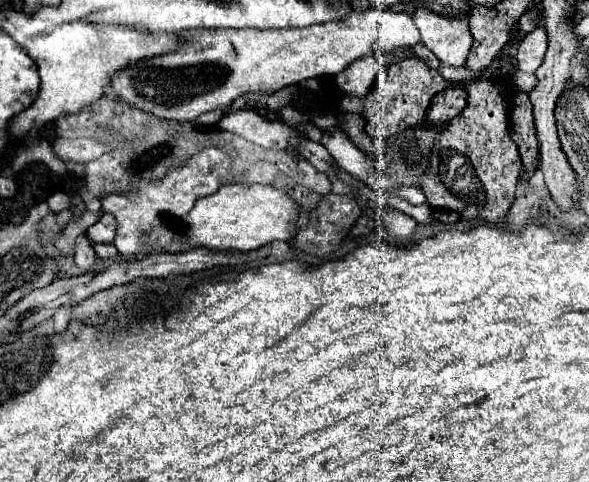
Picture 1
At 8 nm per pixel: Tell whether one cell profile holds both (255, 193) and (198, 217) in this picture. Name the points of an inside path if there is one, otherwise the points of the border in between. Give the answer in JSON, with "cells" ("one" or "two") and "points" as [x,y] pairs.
{"cells":"one","points":[[229,210]]}

